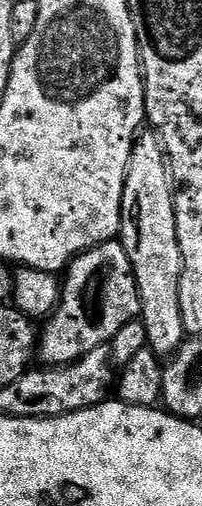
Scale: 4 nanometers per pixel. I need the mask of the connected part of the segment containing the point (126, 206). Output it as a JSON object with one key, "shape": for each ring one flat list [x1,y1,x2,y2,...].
{"shape":[[154,132,140,133,135,139,135,147,125,176,125,190,121,196,121,228,117,240,125,248,125,256,129,256,129,264,133,268,139,293,139,312,145,324,148,347,154,354,159,355,160,359,170,359,180,349,178,346,185,341,181,324,181,299,177,293,177,284,181,280,181,244,177,244,177,216,173,212,167,153,163,150,163,141]]}

